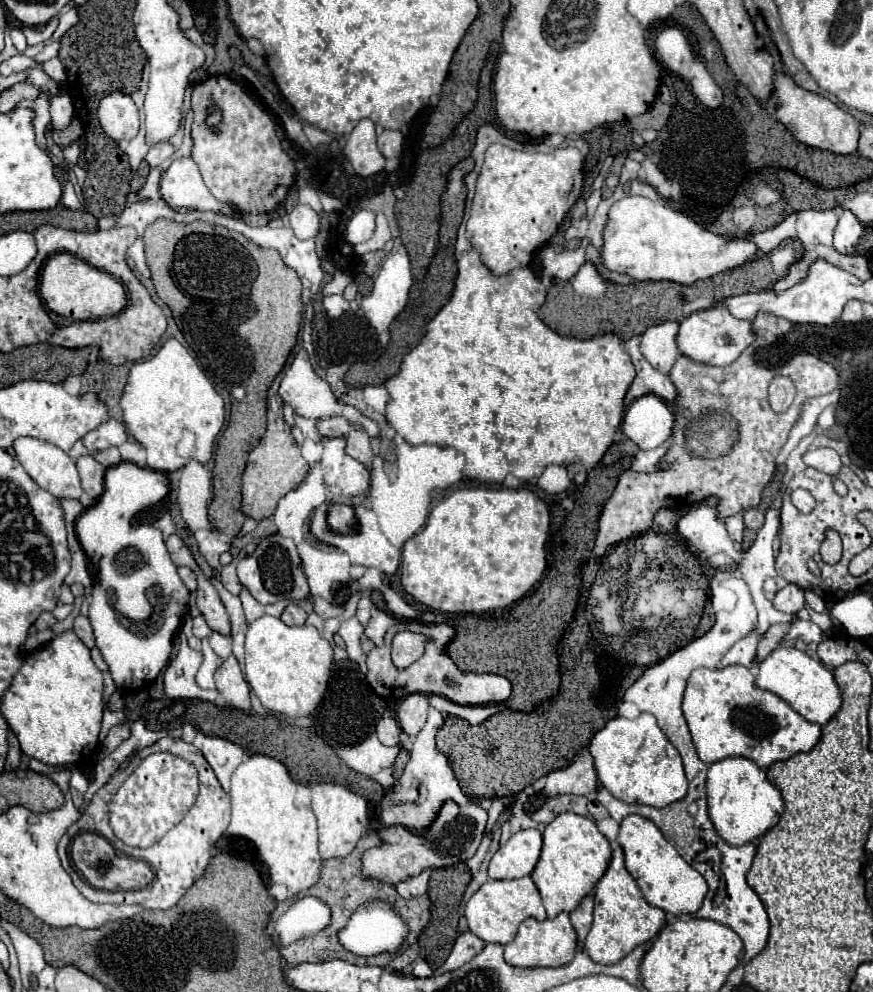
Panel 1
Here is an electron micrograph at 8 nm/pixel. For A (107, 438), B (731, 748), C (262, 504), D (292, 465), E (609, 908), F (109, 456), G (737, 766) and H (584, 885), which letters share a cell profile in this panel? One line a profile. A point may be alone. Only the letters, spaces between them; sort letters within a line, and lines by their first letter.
A
B
C D
E
F
G
H

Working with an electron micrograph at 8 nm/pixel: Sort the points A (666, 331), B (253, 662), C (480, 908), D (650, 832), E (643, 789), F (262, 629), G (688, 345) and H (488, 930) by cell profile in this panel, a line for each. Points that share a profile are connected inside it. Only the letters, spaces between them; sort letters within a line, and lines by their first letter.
A
B F
C H
D
E
G

